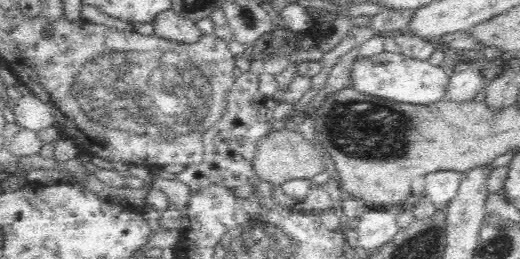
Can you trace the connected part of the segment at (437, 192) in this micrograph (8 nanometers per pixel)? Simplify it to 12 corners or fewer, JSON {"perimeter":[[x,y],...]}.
{"perimeter":[[457,171],[424,178],[424,195],[446,212],[464,181]]}

